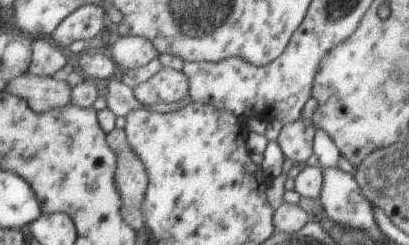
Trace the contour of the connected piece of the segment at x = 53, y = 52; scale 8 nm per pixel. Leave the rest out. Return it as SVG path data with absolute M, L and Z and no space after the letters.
M38 37L32 38L31 65L28 73L35 77L53 77L67 65L65 50Z

